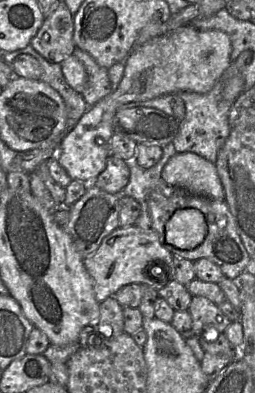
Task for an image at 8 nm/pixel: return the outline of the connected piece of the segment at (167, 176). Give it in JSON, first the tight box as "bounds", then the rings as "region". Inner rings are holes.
{"bounds":[161,153,225,201],"region":[[[176,153],[166,163],[161,178],[167,184],[182,188],[192,195],[202,196],[218,201],[225,200],[225,192],[218,175],[215,163],[192,153]]]}

